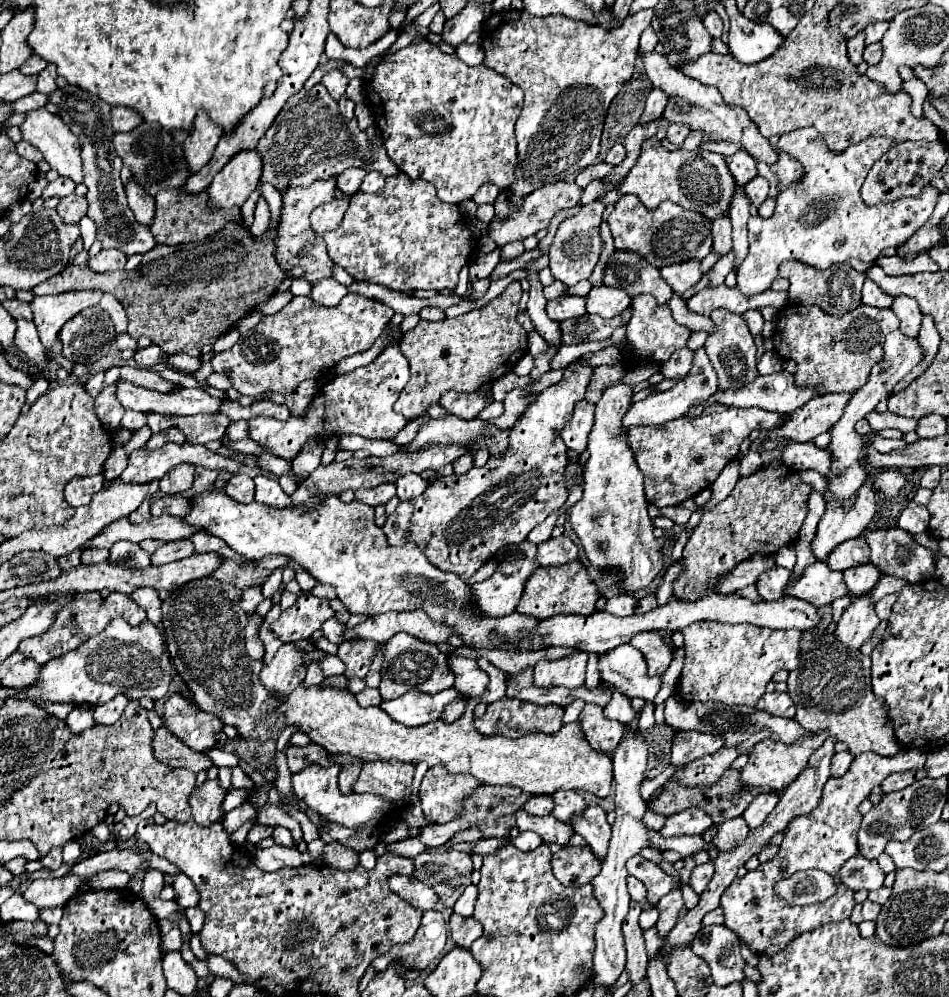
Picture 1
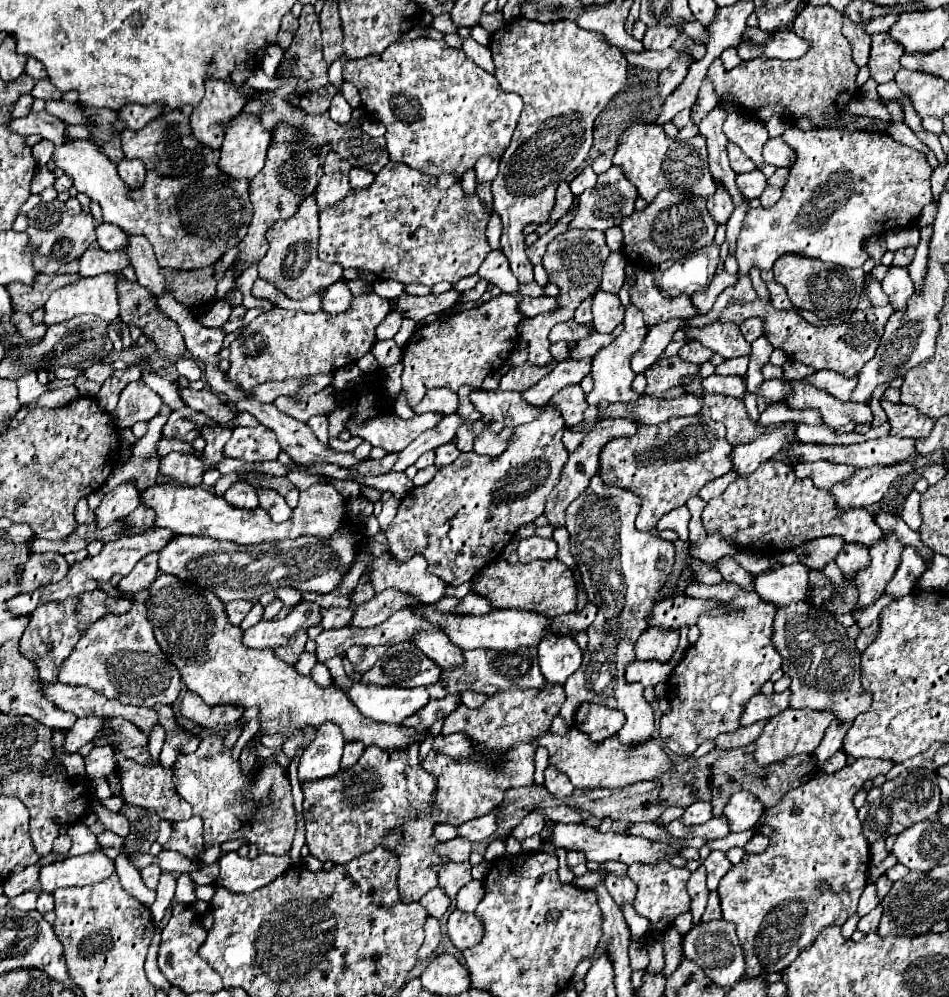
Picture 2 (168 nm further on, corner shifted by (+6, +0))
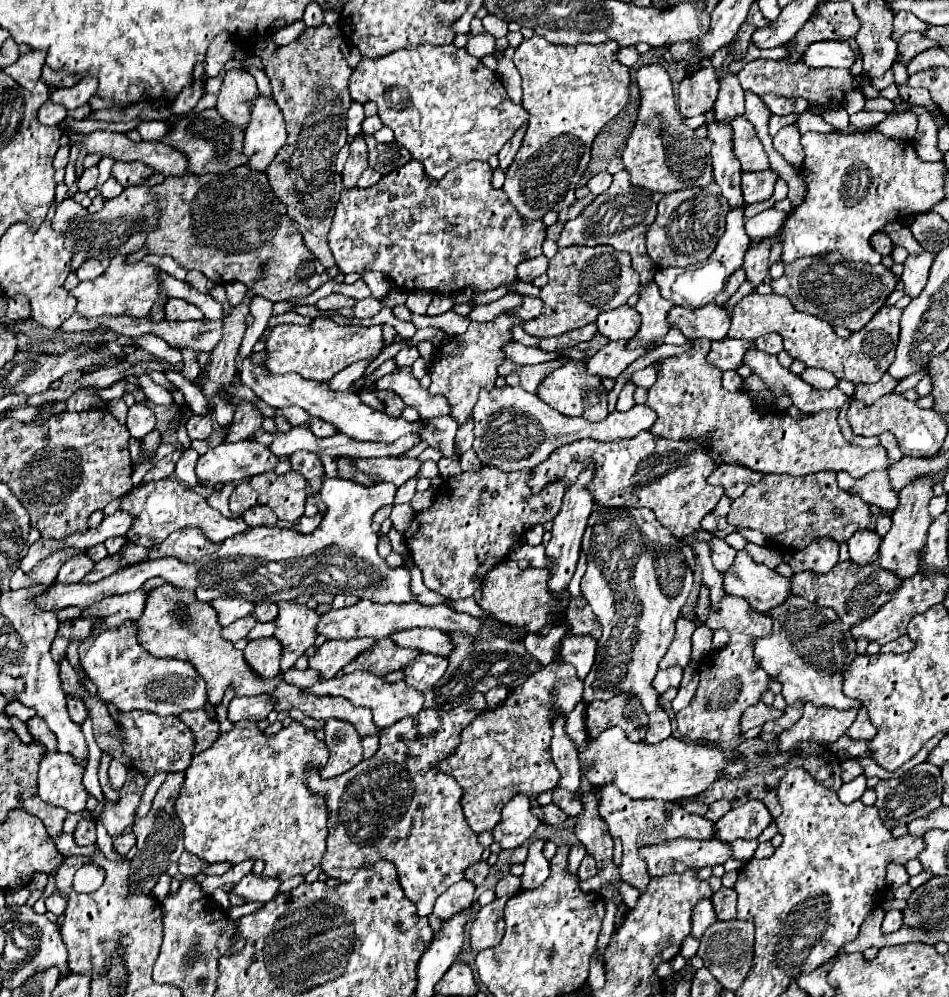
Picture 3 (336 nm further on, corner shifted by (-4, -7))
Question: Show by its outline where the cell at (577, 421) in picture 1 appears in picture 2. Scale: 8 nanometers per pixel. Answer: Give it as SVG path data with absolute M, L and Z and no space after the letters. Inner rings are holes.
M565 386L565 390L559 390L551 400L551 406L557 406L561 410L561 414L583 414L583 410L587 408L587 400L585 400L585 392L581 390L581 386Z

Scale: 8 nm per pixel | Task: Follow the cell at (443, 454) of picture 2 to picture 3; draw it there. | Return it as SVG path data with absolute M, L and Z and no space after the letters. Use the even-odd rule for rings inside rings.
M439 417L439 419L433 419L431 425L427 425L423 433L419 433L419 437L423 437L429 443L429 447L439 449L443 457L457 459L459 455L455 445L455 431L457 431L457 423L453 417Z

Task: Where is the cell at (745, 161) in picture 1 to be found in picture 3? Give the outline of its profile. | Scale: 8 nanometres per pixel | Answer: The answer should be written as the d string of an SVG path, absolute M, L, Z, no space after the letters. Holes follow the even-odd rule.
M739 117L737 121L731 123L731 127L733 127L733 151L741 163L741 171L743 173L767 171L769 159L763 151L761 141L757 139L753 125L745 117Z

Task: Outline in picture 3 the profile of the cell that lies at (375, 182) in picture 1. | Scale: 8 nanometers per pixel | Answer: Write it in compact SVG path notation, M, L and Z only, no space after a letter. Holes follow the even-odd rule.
M369 167L363 175L361 175L361 179L357 181L357 187L361 187L361 189L367 189L367 187L373 187L375 183L379 183L379 179L381 179L381 175L373 169L373 167Z

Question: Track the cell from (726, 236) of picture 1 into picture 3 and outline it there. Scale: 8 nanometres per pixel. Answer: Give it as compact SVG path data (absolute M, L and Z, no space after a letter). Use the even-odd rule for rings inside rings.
M709 125L709 139L713 141L713 175L715 183L721 187L723 197L731 209L743 207L741 193L741 165L733 155L733 131L729 125Z

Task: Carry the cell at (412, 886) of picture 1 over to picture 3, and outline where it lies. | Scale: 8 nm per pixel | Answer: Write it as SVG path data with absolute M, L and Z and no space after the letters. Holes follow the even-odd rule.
M459 881L455 885L451 885L435 903L433 907L433 915L439 917L441 921L451 921L451 917L463 913L463 909L473 905L473 893L475 893L475 885L471 885L469 881Z

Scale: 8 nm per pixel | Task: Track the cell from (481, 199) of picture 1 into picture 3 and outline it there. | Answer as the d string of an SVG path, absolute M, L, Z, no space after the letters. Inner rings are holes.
M523 125L523 129L519 129L519 133L511 139L511 141L507 141L507 145L503 145L503 149L499 151L499 169L501 171L507 171L509 169L509 165L513 163L513 159L515 159L515 153L519 151L519 147L521 147L521 139L523 139L523 135L525 135L525 129L527 129L527 125Z

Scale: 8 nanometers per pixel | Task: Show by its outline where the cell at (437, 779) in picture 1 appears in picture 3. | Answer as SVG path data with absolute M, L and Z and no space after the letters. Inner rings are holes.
M551 661L539 673L531 675L523 685L511 689L507 699L495 707L479 713L461 733L457 749L437 761L437 771L451 775L463 787L465 821L475 835L491 831L501 819L501 809L515 797L537 797L543 791L557 787L559 773L551 761L551 715L567 715L583 693L583 681L577 679L575 667L563 661Z

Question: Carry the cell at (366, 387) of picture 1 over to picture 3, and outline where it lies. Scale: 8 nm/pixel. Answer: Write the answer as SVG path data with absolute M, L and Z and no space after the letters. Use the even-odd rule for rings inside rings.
M259 441L221 443L199 457L197 477L203 481L203 487L213 487L217 483L241 481L257 473L273 471L277 463L279 457Z

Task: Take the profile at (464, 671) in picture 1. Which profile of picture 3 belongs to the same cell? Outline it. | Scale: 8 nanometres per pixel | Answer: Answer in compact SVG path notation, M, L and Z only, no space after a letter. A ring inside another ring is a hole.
M407 629L403 633L393 633L391 639L399 647L411 647L421 653L433 653L439 657L449 657L453 649L453 639L447 633L439 633L439 629Z

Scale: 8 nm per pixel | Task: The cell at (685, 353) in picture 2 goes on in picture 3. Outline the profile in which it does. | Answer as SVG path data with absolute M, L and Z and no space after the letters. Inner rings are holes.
M739 339L715 341L715 343L711 343L711 351L707 355L707 361L721 371L737 369L741 365L741 359L743 359L745 351L747 351L747 347Z

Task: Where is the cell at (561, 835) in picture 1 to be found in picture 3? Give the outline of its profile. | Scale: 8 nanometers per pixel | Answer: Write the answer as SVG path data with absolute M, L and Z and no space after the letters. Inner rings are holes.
M671 839L661 845L639 847L641 859L647 863L651 877L663 877L671 873L683 873L687 869L701 869L721 865L731 857L729 847L719 841L693 841L693 839Z

